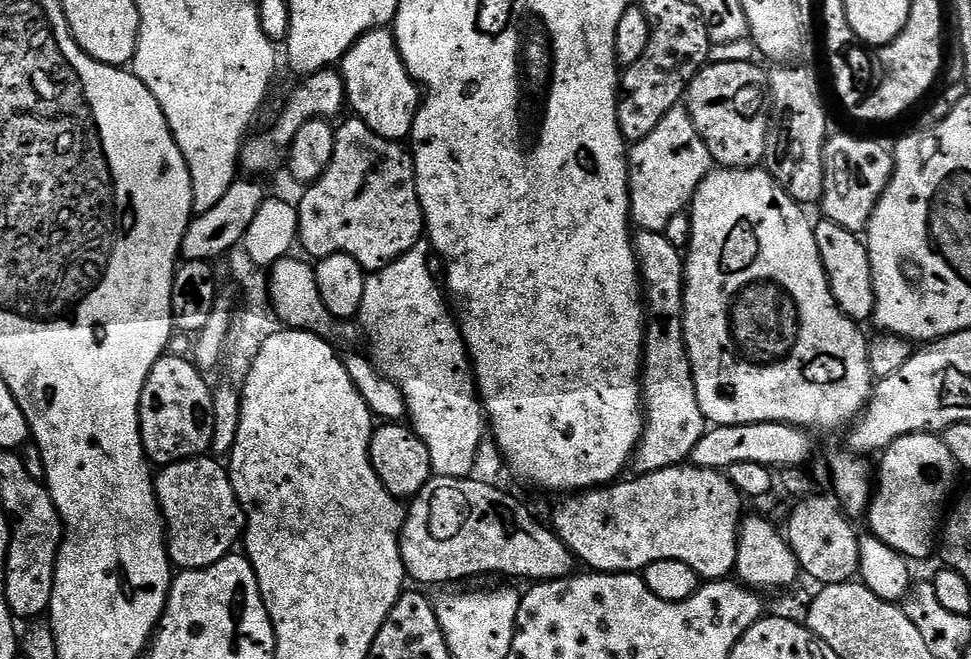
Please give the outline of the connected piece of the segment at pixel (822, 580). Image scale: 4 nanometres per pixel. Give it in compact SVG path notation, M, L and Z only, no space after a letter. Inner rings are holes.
M801 499L788 516L786 539L797 558L799 571L817 580L820 586L855 581L860 571L860 536L852 529L853 521L843 511L838 512L830 501L816 499Z

